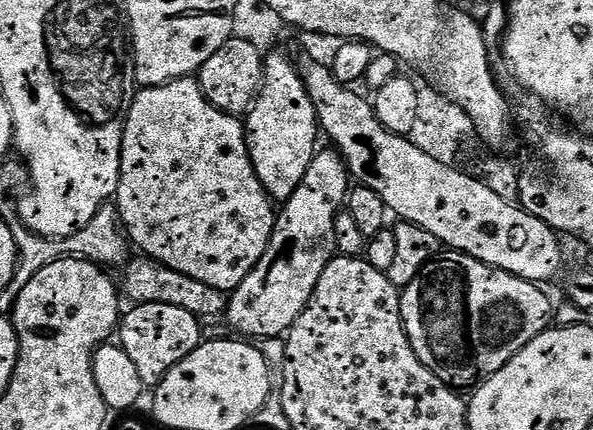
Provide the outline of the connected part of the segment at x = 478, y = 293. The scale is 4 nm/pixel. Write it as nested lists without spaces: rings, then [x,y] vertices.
[[[444,253],[431,259],[400,297],[400,312],[410,345],[435,375],[453,389],[475,388],[505,367],[534,337],[553,326],[552,303],[543,286],[514,277],[469,255]]]

